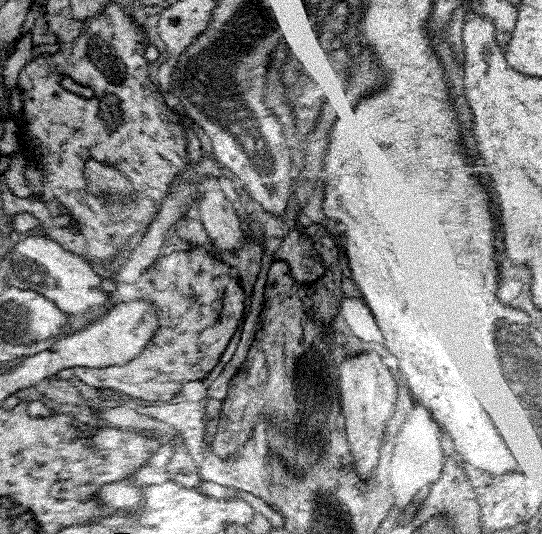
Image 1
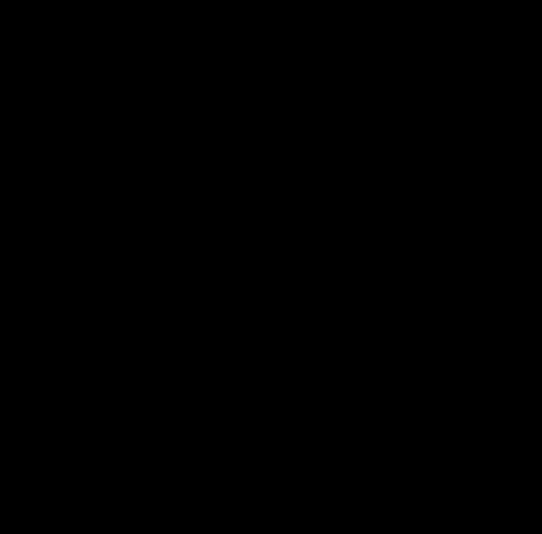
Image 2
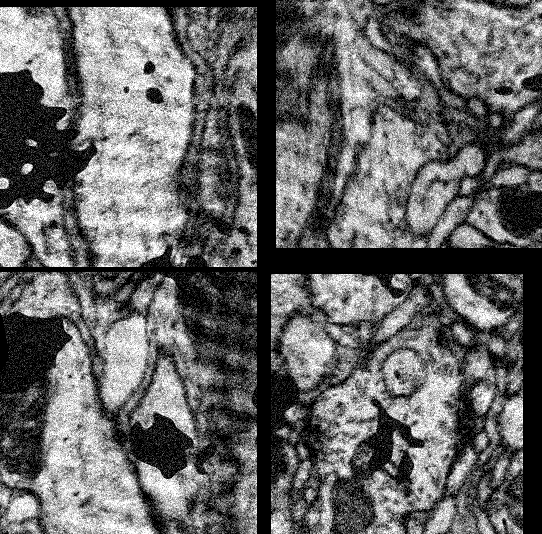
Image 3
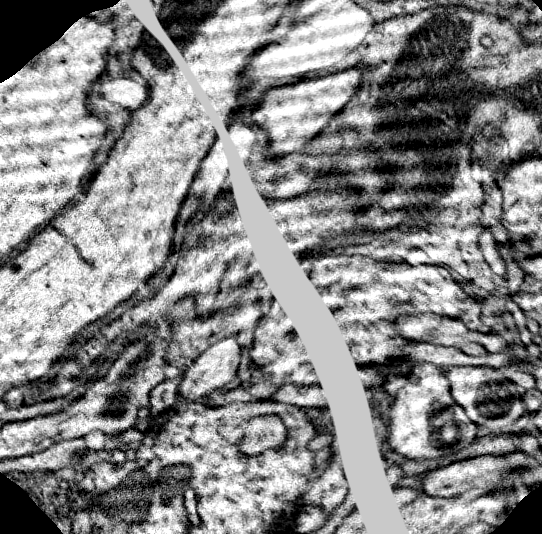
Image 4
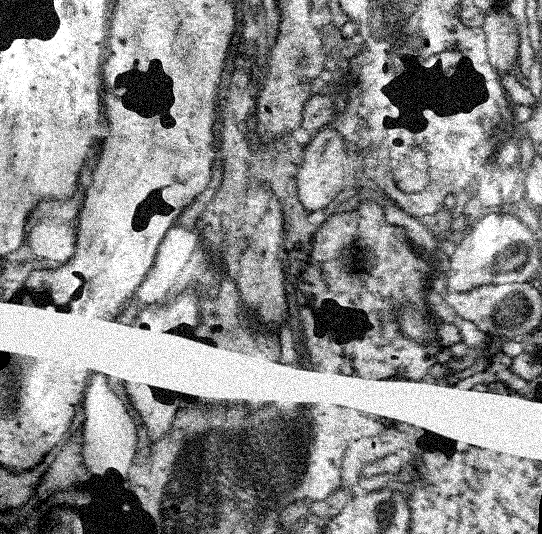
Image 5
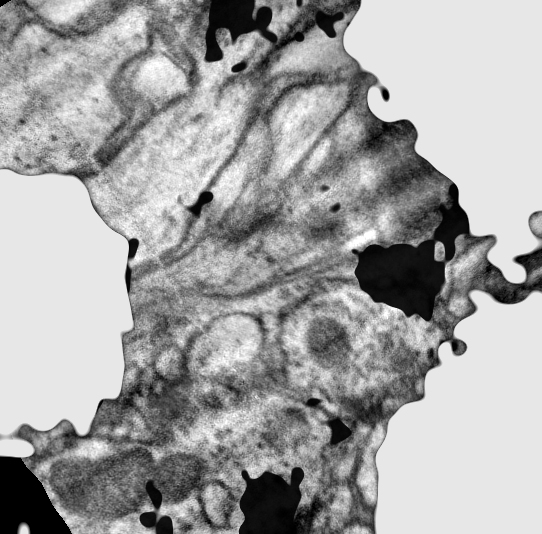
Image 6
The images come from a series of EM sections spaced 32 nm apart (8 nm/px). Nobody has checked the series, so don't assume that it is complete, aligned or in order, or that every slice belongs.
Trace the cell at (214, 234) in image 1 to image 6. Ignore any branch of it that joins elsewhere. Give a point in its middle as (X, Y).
(232, 341)

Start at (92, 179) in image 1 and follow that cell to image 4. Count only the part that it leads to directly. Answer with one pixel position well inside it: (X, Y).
(264, 431)

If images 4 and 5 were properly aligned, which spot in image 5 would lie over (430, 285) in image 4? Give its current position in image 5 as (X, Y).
(375, 358)

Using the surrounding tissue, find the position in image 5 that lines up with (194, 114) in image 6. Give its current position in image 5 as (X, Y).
(98, 247)

